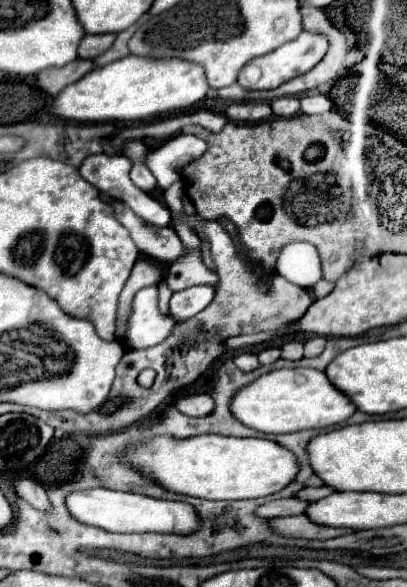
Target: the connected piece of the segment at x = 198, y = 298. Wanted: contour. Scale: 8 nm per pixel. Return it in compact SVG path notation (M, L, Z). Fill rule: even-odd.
M191 286L183 292L173 292L171 296L171 314L181 322L189 320L197 312L201 312L215 298L213 286Z

